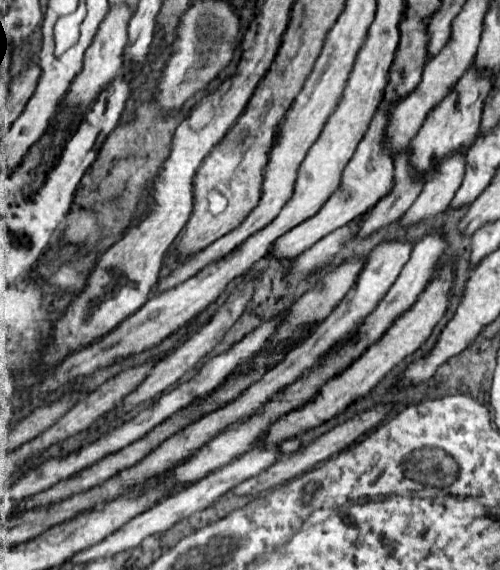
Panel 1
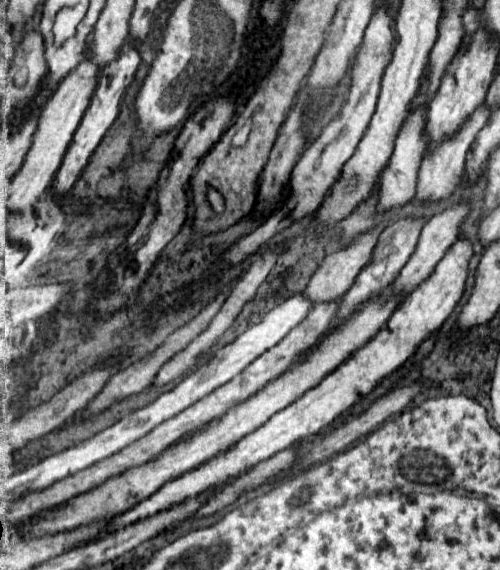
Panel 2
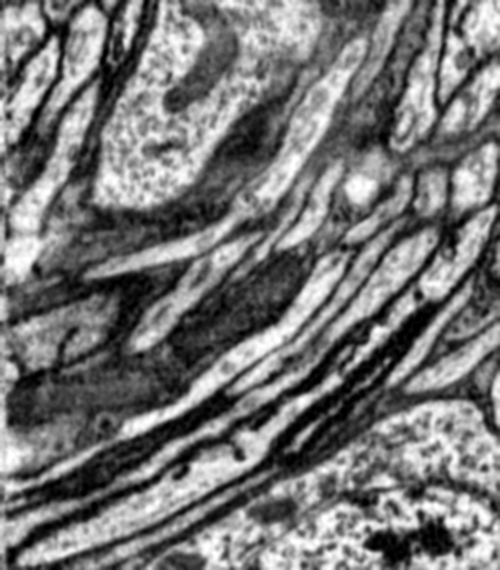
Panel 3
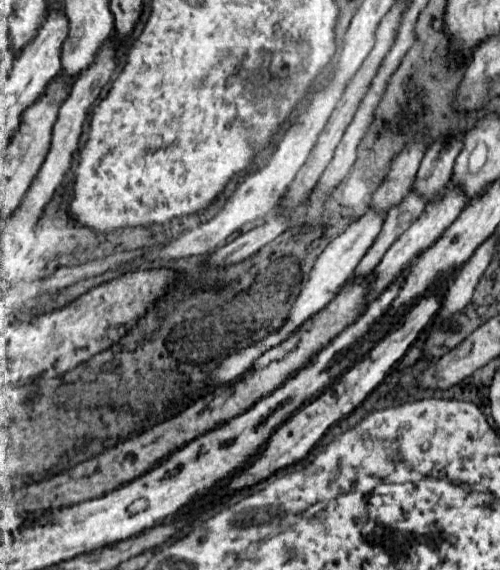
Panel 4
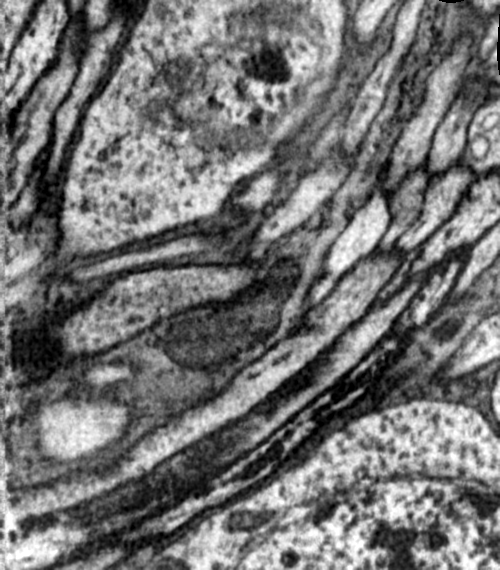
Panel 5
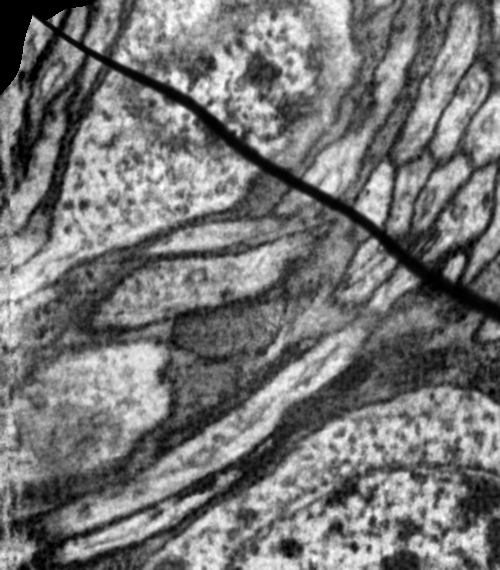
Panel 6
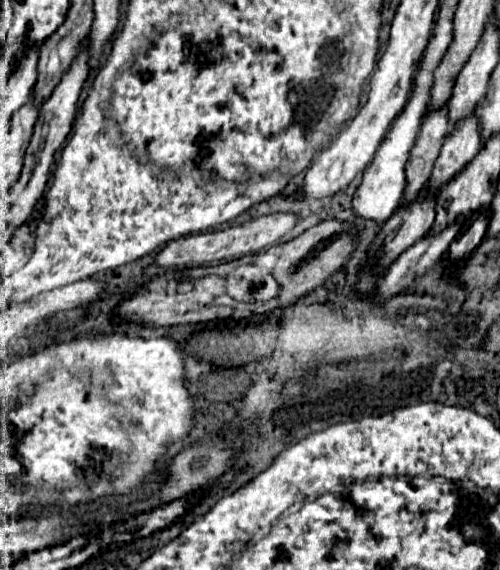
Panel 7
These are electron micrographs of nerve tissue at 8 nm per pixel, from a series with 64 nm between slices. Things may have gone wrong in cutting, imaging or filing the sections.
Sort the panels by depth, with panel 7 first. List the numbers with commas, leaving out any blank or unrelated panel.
7, 6, 5, 4, 3, 2, 1

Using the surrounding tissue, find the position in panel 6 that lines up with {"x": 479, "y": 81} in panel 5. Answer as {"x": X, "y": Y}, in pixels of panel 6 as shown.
{"x": 476, "y": 86}

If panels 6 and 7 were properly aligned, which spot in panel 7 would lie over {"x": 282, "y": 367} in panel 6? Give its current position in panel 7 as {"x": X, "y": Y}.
{"x": 277, "y": 375}

